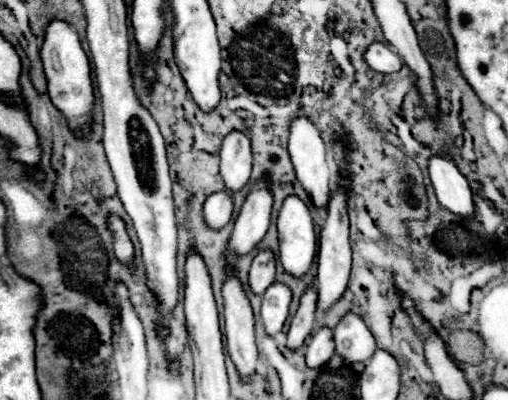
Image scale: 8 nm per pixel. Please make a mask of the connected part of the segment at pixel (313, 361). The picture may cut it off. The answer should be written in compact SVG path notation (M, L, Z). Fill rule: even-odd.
M327 326L325 328L319 328L309 344L307 344L307 366L311 368L319 368L323 364L329 362L329 358L333 356L335 352L335 346L333 346L333 330L329 330Z

